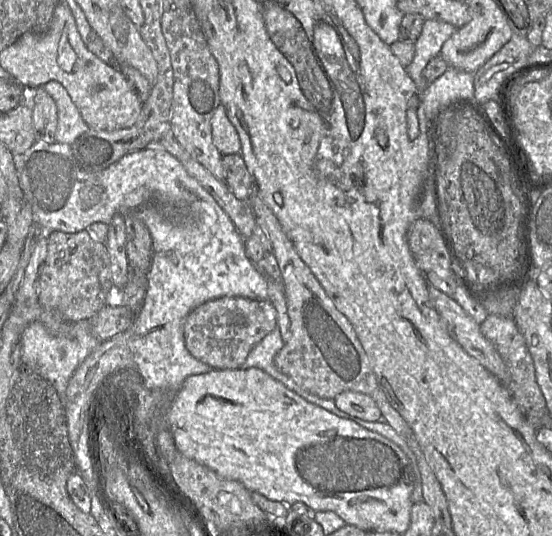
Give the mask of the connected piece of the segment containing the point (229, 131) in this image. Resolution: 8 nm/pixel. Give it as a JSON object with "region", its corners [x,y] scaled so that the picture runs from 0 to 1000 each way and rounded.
{"region":[[[402,192],[382,220],[382,237],[386,267],[402,289],[435,285],[437,267],[431,246],[413,222]]]}

